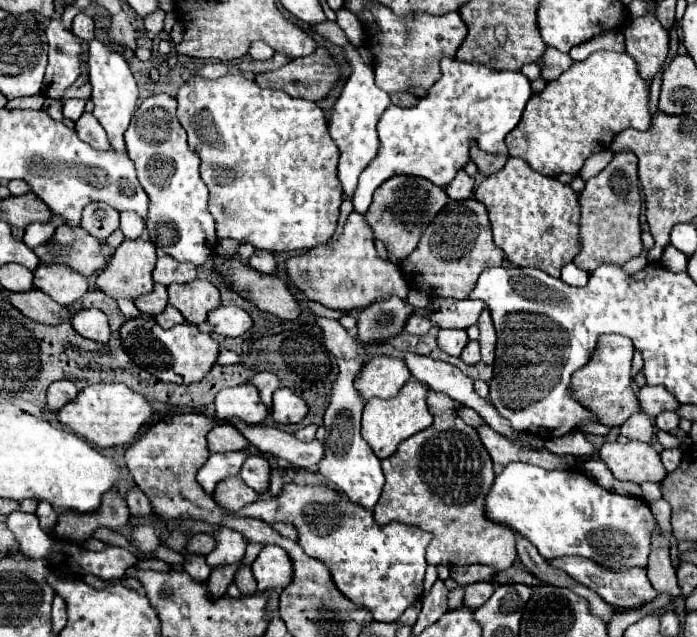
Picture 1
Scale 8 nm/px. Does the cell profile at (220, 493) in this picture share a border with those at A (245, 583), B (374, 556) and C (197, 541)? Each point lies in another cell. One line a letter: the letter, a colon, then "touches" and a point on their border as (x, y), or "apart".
A: apart
B: touches (244, 505)
C: apart

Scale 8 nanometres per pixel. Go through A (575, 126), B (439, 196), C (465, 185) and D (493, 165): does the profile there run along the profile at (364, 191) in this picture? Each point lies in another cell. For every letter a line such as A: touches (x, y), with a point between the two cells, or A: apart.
A: touches (515, 126)
B: touches (402, 174)
C: touches (453, 177)
D: touches (482, 150)

